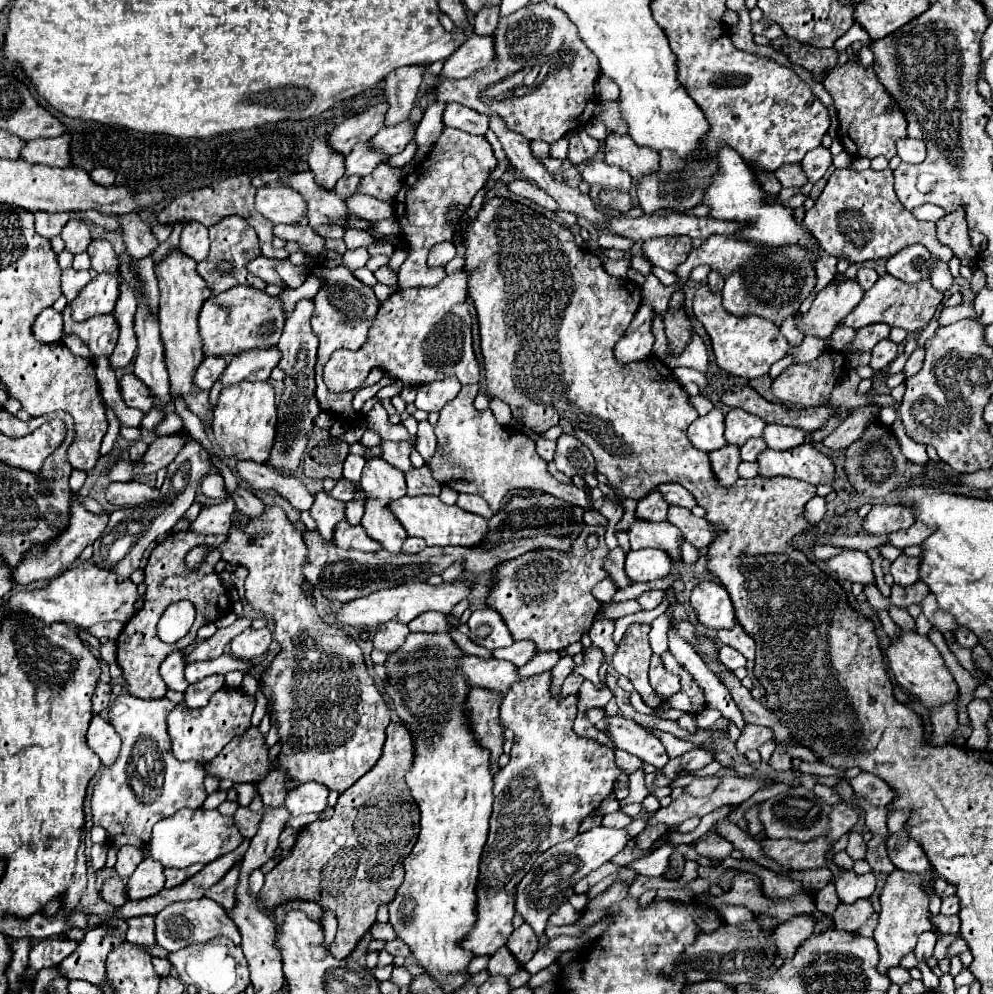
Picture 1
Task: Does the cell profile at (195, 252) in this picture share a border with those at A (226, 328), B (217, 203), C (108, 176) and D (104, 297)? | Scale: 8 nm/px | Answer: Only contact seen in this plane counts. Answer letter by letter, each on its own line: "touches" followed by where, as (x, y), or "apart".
A: apart
B: touches (198, 222)
C: apart
D: apart

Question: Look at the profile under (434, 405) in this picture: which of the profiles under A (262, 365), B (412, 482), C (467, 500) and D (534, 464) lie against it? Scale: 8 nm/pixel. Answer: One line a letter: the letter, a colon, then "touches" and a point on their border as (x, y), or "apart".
A: apart
B: apart
C: apart
D: touches (451, 399)

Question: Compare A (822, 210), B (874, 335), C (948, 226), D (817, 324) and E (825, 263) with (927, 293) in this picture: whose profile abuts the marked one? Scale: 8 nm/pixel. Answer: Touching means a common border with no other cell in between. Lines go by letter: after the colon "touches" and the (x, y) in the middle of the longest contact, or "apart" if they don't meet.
A: touches (936, 287)
B: touches (874, 323)
C: apart
D: touches (851, 310)
E: apart

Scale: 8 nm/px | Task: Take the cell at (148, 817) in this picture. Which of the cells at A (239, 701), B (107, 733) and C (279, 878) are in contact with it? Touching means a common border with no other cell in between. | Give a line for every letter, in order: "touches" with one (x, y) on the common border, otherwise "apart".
A: touches (170, 742)
B: touches (120, 743)
C: apart

